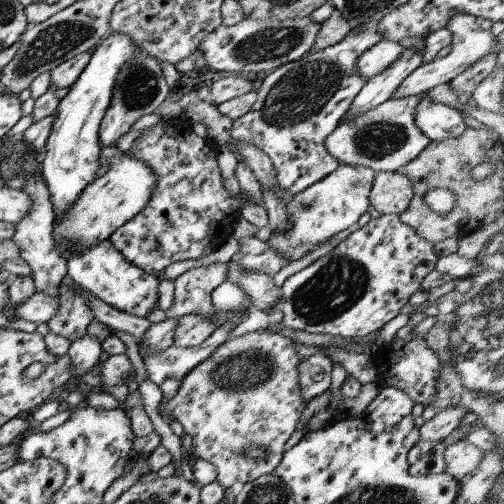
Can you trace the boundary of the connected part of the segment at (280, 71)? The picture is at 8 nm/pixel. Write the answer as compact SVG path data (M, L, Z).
M377 25L361 26L359 30L349 30L349 34L341 42L337 42L325 50L319 50L319 52L310 50L301 59L273 69L260 84L256 85L256 100L249 111L233 121L230 139L253 144L253 148L259 148L263 154L267 155L270 158L279 188L291 192L291 195L303 192L311 184L328 176L341 164L337 163L337 160L325 150L325 136L329 136L329 132L333 132L333 128L336 128L341 116L347 112L351 100L361 90L361 86L366 84L355 68L357 58L367 48L380 41L381 36L377 34Z

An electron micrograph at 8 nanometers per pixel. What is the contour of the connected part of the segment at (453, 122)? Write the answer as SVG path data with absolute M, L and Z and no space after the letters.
M427 93L419 98L413 114L415 124L429 141L443 142L456 138L466 130L459 112L449 106L435 104Z

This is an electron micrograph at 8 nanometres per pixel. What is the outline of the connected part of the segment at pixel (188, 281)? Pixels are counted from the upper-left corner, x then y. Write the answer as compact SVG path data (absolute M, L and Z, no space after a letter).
M227 262L187 270L172 281L175 292L173 306L169 306L167 310L153 310L144 318L150 324L187 314L213 320L215 308L210 300L211 290L226 278Z

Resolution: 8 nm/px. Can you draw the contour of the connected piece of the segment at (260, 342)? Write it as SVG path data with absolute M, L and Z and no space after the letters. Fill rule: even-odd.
M267 330L227 340L181 378L181 384L173 398L169 398L163 406L157 406L159 416L173 418L181 425L183 432L191 436L192 459L201 458L213 464L216 482L224 489L231 488L235 482L245 485L259 476L274 473L275 466L280 462L283 445L294 432L299 416L307 404L301 398L297 376L297 364L302 358L292 347L293 344L297 342ZM251 444L265 446L265 462L253 462L251 458L245 458L243 452Z

